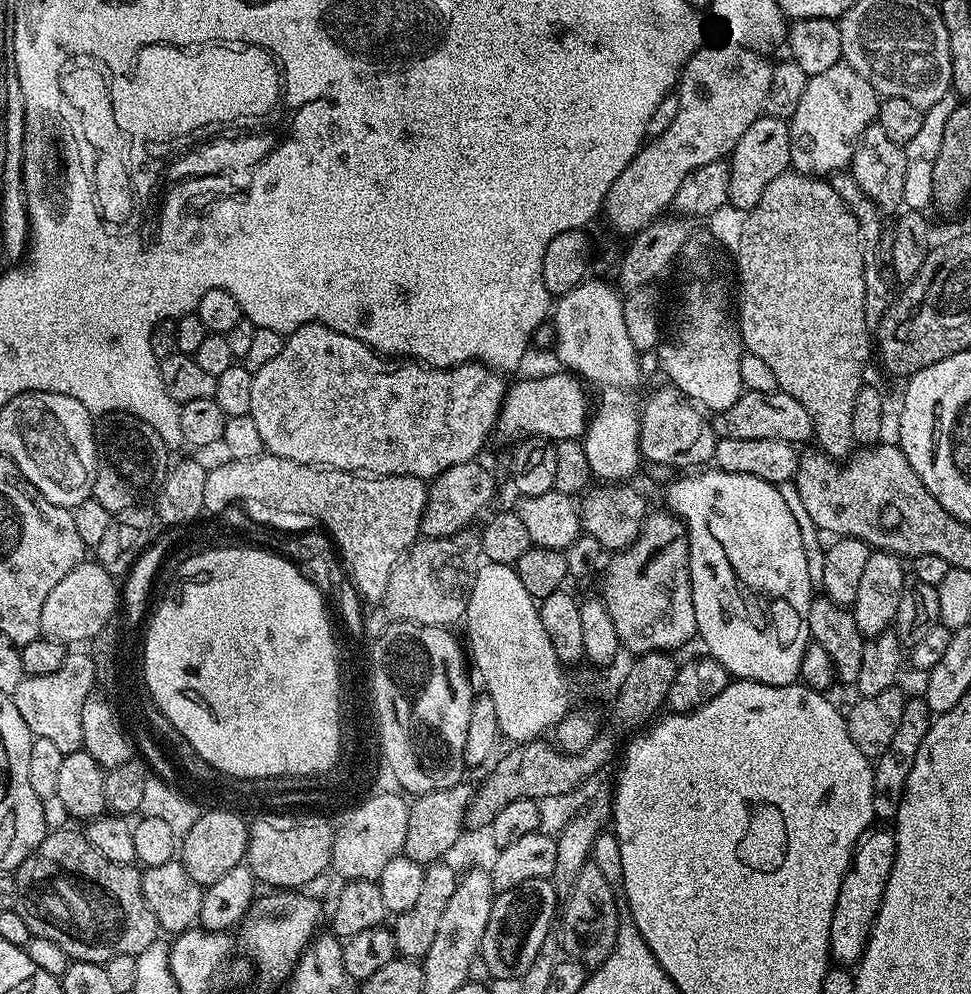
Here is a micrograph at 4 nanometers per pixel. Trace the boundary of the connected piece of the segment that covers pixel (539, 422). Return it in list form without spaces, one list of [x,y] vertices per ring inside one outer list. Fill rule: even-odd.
[[[567,370],[559,371],[549,376],[536,376],[533,380],[520,380],[517,384],[509,383],[504,393],[504,405],[500,408],[498,432],[515,438],[541,436],[553,442],[580,440],[588,430],[590,419],[589,389],[579,376]]]

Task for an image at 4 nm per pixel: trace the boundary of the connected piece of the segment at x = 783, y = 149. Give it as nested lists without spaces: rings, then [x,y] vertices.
[[[760,115],[742,134],[742,138],[737,140],[736,149],[730,153],[730,186],[728,199],[731,207],[744,208],[750,210],[762,198],[762,190],[774,182],[790,168],[790,130],[788,121],[777,116]]]

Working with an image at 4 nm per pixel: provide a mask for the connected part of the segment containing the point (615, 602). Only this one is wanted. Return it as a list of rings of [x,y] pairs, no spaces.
[[[663,510],[664,512],[653,511],[645,520],[642,530],[638,534],[636,541],[622,552],[617,552],[607,561],[604,572],[604,592],[602,591],[602,599],[606,610],[610,610],[610,618],[614,618],[614,630],[618,630],[618,638],[621,645],[625,649],[628,648],[632,654],[643,654],[645,652],[667,652],[671,653],[672,648],[680,648],[687,642],[691,636],[697,635],[696,631],[696,615],[694,614],[694,602],[692,601],[692,583],[690,582],[690,570],[688,569],[688,529],[684,527],[684,521],[679,516],[671,511]]]

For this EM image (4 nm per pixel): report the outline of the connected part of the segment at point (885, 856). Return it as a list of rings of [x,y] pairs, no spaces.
[[[873,827],[856,845],[852,862],[844,875],[842,890],[838,890],[838,902],[832,911],[828,951],[831,959],[840,966],[855,966],[864,957],[872,924],[880,909],[880,903],[890,878],[890,870],[896,857],[896,833],[891,827]]]

